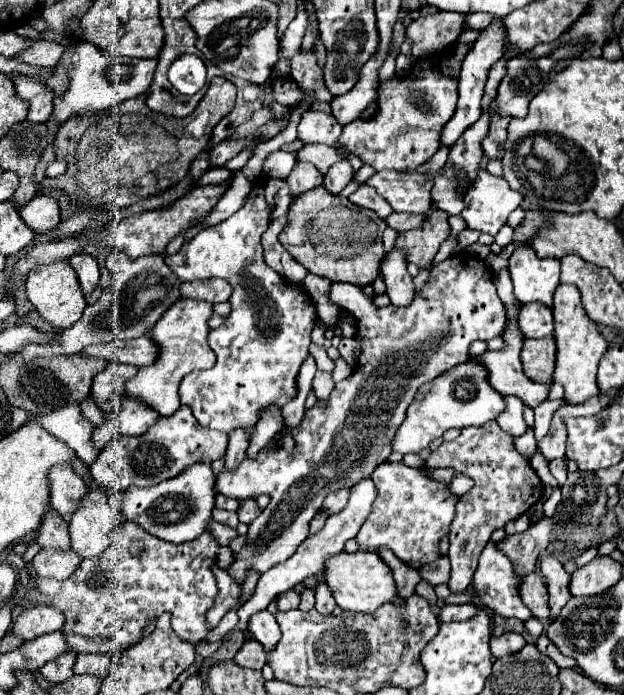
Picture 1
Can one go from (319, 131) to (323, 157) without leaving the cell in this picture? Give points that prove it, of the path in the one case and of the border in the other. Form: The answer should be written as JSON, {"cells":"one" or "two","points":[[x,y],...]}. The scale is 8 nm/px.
{"cells":"two","points":[[305,144],[320,143],[328,146],[336,146]]}

